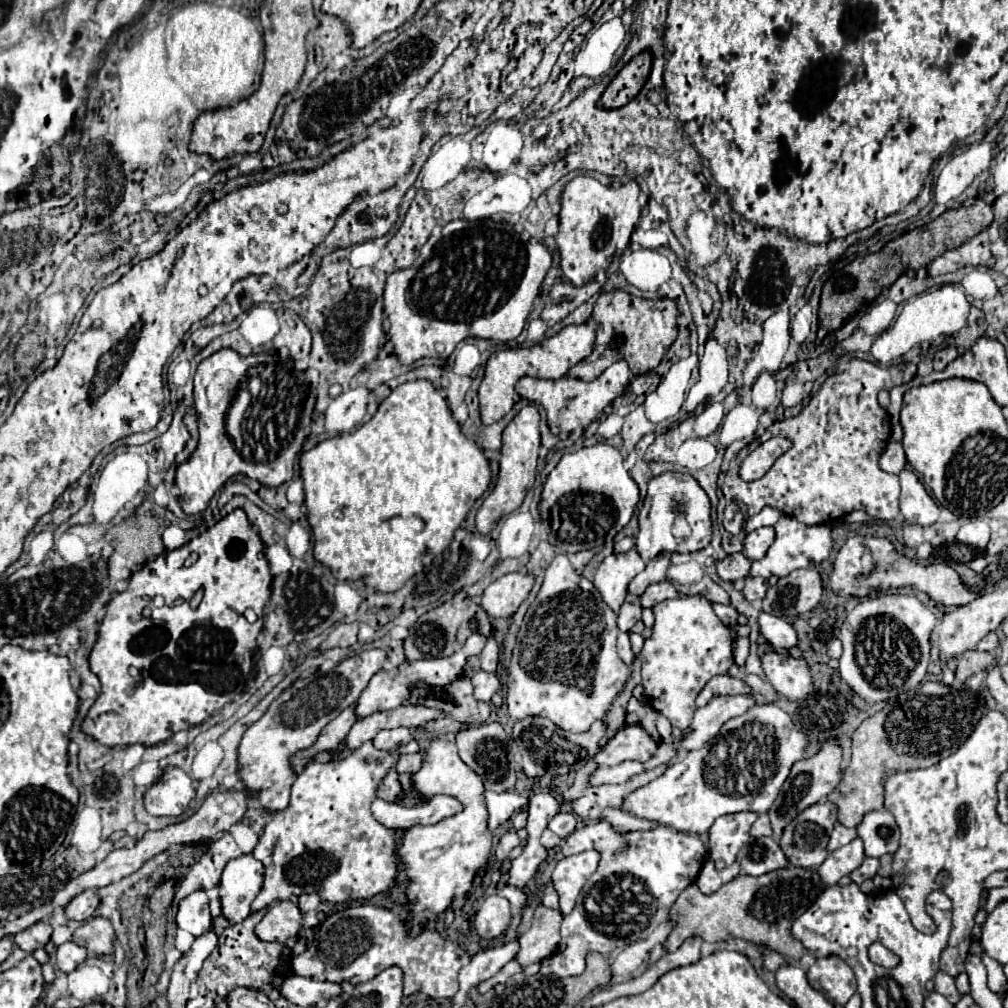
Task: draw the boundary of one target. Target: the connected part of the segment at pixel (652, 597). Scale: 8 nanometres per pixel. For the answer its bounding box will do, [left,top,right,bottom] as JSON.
[640,580,678,608]

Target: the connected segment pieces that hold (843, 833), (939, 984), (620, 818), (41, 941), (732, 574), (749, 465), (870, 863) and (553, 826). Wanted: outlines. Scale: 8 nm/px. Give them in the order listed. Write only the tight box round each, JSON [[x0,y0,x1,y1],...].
[[828,826,856,852],[934,970,960,1004],[602,808,656,830],[12,922,52,954],[716,552,752,582],[742,438,790,480],[850,858,880,884],[548,812,576,838]]

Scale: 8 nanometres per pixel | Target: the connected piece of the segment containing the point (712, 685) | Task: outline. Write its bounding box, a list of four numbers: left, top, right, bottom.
[696,674,752,706]

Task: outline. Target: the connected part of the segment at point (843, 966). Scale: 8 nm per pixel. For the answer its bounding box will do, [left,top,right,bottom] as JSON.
[808,956,856,1004]

